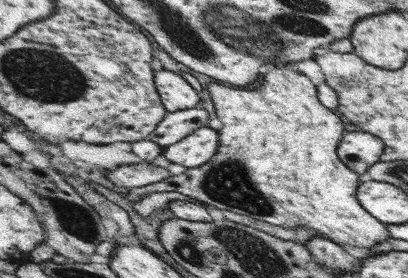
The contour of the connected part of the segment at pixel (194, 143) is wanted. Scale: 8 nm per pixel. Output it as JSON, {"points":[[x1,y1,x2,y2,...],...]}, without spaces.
{"points":[[205,125,189,136,185,136,183,140,164,147,162,156,165,156,169,162,181,164,188,169,197,168,212,161,213,156,217,153,218,144,218,130]]}

